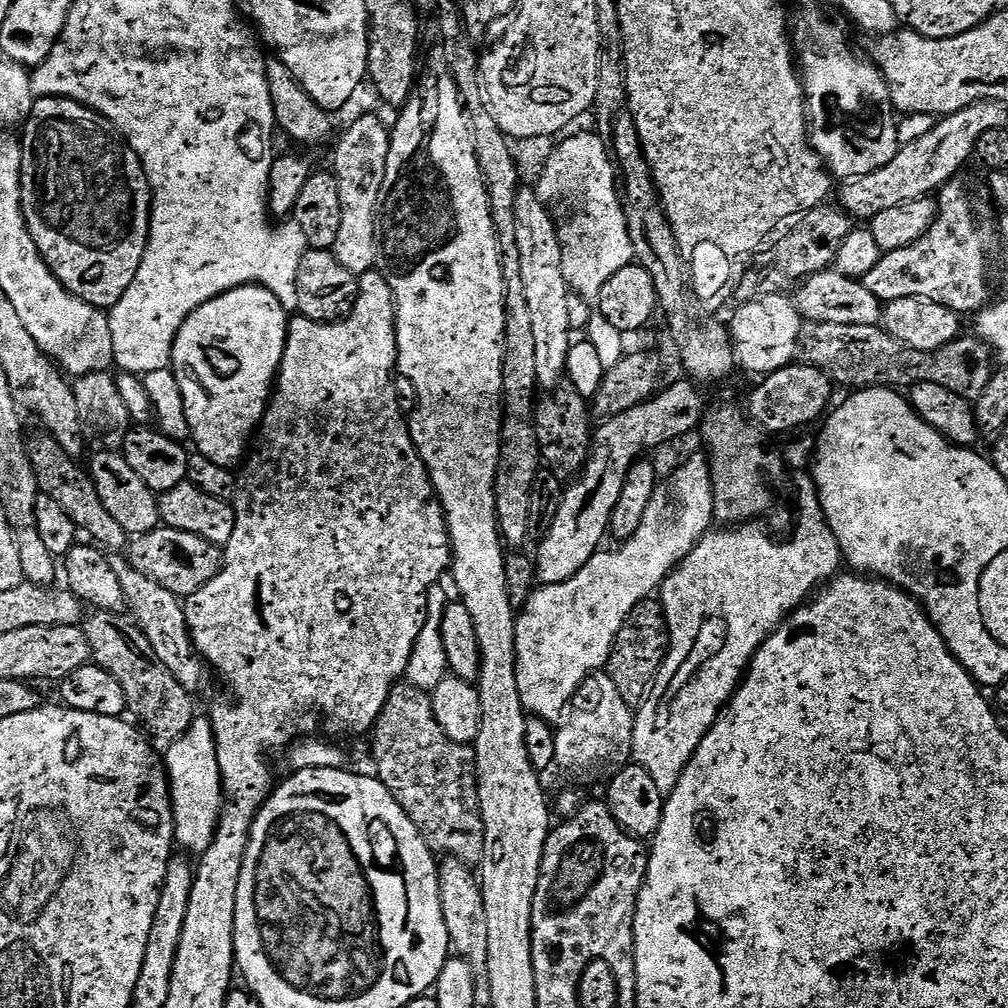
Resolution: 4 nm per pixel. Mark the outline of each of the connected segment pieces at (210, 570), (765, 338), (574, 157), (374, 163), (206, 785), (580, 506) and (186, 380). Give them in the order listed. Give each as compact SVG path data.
M161 526L144 536L135 537L127 545L126 559L142 574L146 574L146 578L154 578L158 586L166 586L166 590L170 590L175 596L187 598L202 590L206 582L219 574L224 564L224 553L221 545L198 534Z
M760 294L757 300L744 304L732 316L730 331L732 334L732 349L736 355L737 365L748 372L757 372L760 378L769 376L771 372L777 372L788 367L798 356L798 345L806 332L806 321L797 310L795 303L784 294Z
M588 132L559 141L561 144L544 164L538 191L541 200L549 205L568 204L572 211L572 217L565 224L559 225L562 274L566 274L566 282L573 293L589 302L596 302L599 301L602 286L606 286L606 282L610 282L618 270L633 263L634 246L626 226L624 201L620 199L616 179L616 165L600 137Z
M360 116L341 134L336 153L332 156L330 168L338 182L338 198L342 198L342 226L338 226L338 242L334 251L338 262L342 262L342 266L358 278L373 271L380 259L376 241L376 213L380 211L382 182L386 178L386 158L390 154L391 141L389 125L384 125L376 116Z
M197 718L192 725L176 740L167 745L168 753L163 753L162 763L168 773L168 788L172 792L172 813L176 827L175 843L180 844L185 853L199 854L207 850L216 837L216 828L220 824L220 813L224 811L226 797L224 785L220 779L220 767L216 757L216 740L212 736L212 722L208 718Z
M683 379L668 389L665 387L657 391L646 404L607 417L601 423L604 425L595 429L588 460L575 479L565 487L553 525L539 541L540 549L534 552L536 578L541 585L565 584L601 551L603 544L600 543L604 536L606 540L612 526L614 506L618 506L622 486L626 486L626 474L630 474L633 464L647 453L644 452L647 448L656 448L660 443L668 444L687 432L695 433L699 429L706 415L704 396L691 379Z
M243 284L240 288L231 288L229 292L223 292L218 298L198 306L198 310L194 310L190 318L186 318L172 347L170 367L178 378L182 402L186 402L191 443L196 443L195 451L210 458L210 462L235 469L245 459L250 441L260 427L278 379L288 337L289 319L290 314L284 309L282 302L274 298L269 288L262 288L258 284Z

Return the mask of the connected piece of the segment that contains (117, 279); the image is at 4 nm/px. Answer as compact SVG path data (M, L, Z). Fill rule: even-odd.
M37 99L22 132L21 210L34 245L67 292L95 308L112 309L134 282L148 245L152 191L138 154L106 117L76 100Z

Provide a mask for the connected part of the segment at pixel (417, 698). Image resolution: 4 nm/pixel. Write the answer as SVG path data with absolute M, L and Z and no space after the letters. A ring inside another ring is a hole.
M407 682L397 683L393 688L390 698L386 702L386 706L382 710L382 714L376 719L376 727L370 733L372 739L372 756L376 759L375 775L390 790L392 797L398 802L398 806L402 806L402 810L406 810L410 822L414 822L417 833L423 836L424 843L433 853L444 852L445 857L460 860L463 864L469 866L479 865L484 858L484 819L482 818L482 810L480 809L480 799L478 798L478 786L476 785L476 750L471 744L459 744L450 738L446 738L446 734L438 726L438 722L434 718L434 706L429 693L423 692L422 689L414 687Z

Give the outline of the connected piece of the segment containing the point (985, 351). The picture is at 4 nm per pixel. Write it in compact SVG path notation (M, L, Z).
M812 324L802 340L802 356L814 368L821 368L833 385L840 384L847 390L861 388L891 388L893 390L910 390L915 384L930 382L934 386L942 386L953 394L975 401L986 390L994 371L994 353L983 340L957 338L952 343L938 350L914 350L880 326L834 326L833 324Z

